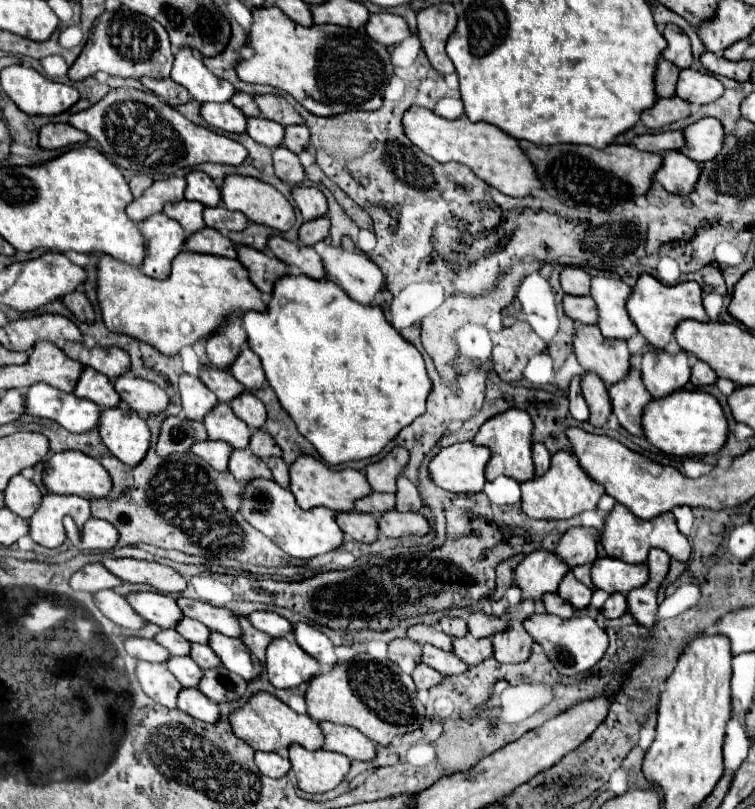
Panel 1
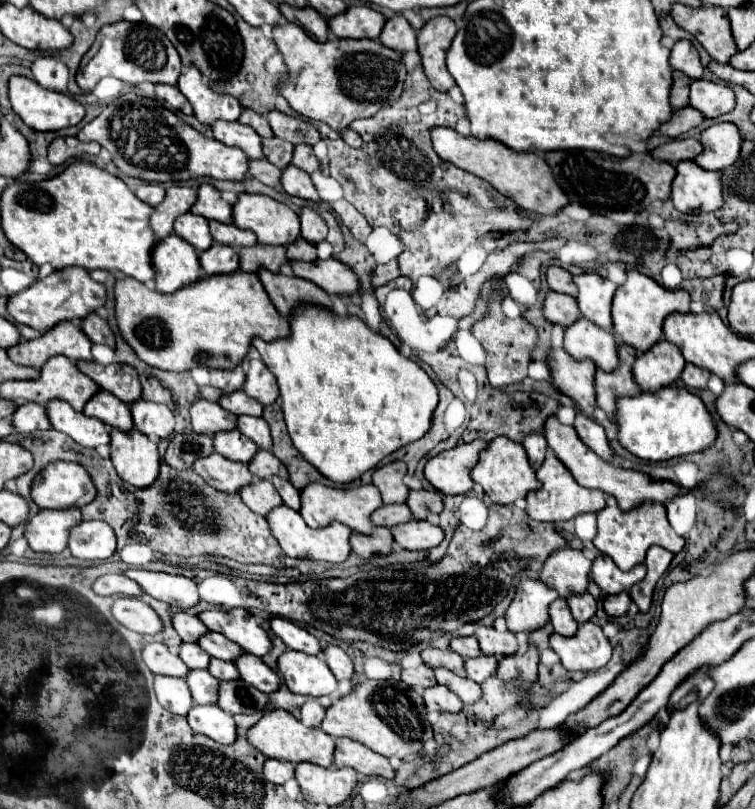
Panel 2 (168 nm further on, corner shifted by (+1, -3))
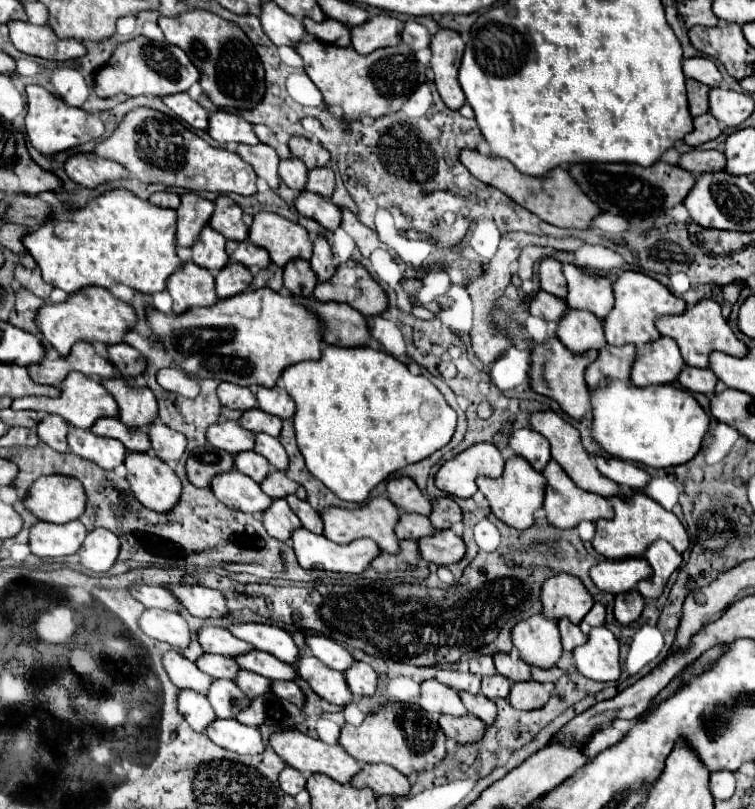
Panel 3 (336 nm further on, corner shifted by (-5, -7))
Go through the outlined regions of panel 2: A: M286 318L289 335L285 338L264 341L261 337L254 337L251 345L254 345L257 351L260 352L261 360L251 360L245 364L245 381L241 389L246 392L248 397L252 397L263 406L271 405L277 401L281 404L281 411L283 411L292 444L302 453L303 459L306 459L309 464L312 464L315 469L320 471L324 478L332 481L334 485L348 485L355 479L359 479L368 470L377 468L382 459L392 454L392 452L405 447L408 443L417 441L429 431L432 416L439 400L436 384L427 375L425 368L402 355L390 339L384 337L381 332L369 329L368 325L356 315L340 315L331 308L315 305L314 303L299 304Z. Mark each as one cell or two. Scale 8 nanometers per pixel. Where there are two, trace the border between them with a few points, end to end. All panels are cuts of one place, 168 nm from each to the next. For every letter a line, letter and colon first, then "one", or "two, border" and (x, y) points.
A: two, border (261, 360), (275, 378), (278, 388), (278, 400)

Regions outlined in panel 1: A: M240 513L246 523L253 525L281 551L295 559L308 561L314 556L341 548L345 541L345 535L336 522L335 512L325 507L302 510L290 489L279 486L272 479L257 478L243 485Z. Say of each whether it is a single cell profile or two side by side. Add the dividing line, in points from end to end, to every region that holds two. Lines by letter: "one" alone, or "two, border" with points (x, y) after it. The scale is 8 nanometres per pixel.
A: one

